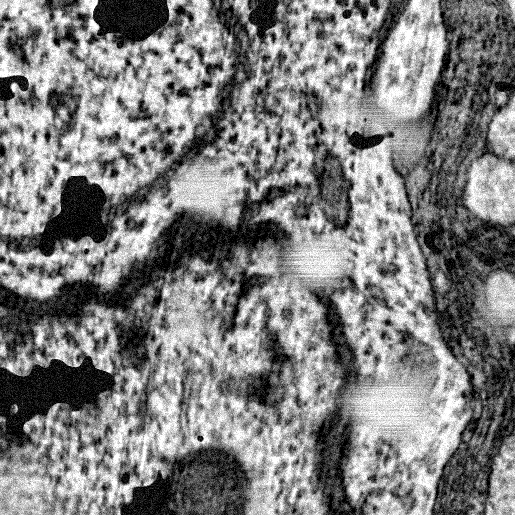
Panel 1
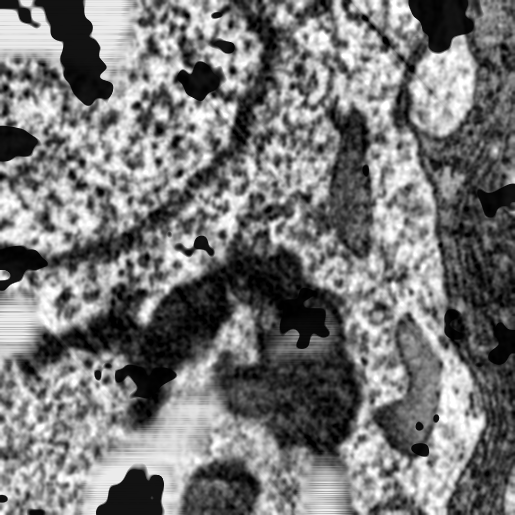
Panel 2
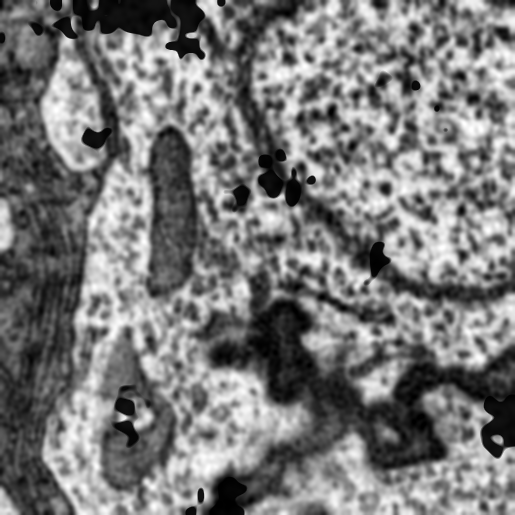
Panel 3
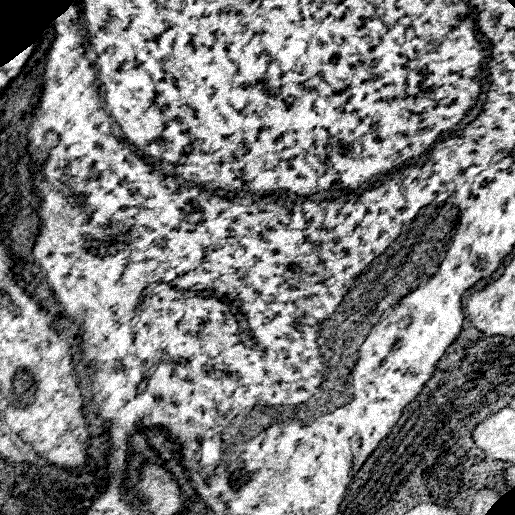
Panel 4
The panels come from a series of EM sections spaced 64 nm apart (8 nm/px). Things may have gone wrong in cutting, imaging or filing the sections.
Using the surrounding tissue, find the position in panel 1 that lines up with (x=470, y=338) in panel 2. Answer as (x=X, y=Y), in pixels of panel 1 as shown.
(x=471, y=338)

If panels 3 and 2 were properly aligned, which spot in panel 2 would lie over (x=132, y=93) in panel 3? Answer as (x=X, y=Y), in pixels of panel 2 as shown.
(x=392, y=61)

